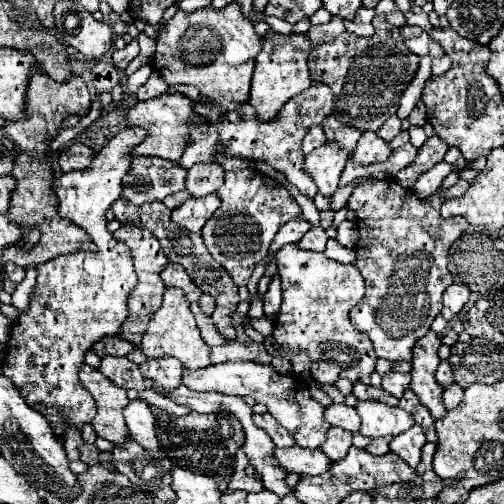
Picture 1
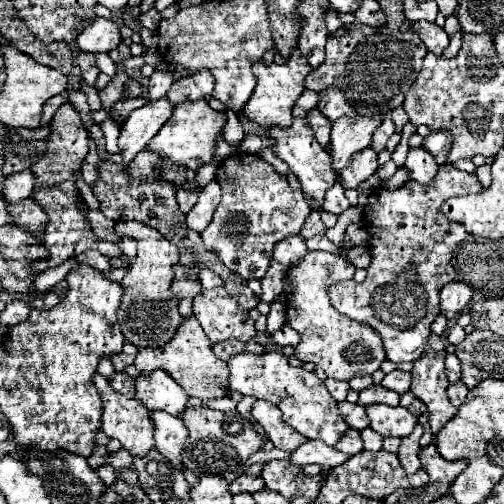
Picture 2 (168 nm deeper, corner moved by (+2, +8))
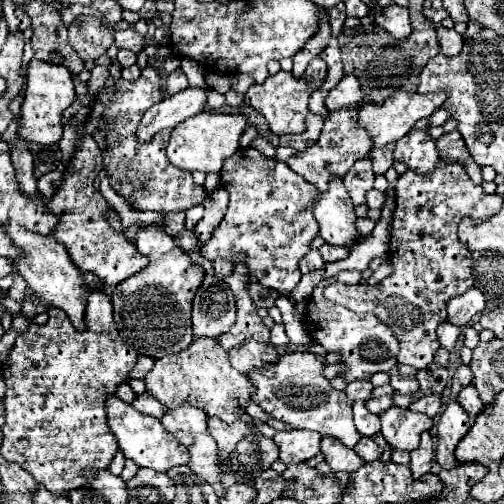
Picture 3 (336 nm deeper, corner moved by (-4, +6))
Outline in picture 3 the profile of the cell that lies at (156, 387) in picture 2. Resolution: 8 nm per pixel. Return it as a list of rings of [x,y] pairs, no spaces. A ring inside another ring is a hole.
[[[184,402],[176,408],[168,408],[160,418],[160,424],[170,432],[180,444],[190,446],[192,436],[206,432],[206,412]]]

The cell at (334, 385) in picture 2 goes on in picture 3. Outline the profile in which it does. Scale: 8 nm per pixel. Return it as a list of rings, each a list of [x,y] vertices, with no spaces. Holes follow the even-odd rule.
[[[356,380],[356,382],[350,382],[348,388],[344,390],[346,398],[348,400],[368,400],[370,398],[370,392],[372,392],[372,384],[370,380]]]

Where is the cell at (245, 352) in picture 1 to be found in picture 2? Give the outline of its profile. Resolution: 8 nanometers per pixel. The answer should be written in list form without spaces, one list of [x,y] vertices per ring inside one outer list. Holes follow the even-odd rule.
[[[228,338],[228,340],[224,340],[224,342],[218,342],[218,344],[212,346],[212,350],[214,350],[214,354],[216,354],[220,360],[224,360],[224,362],[228,362],[232,356],[236,356],[236,354],[240,354],[240,352],[264,354],[264,348],[262,348],[258,342],[254,342],[254,340],[250,340],[250,342],[240,342],[240,340],[236,340],[236,338]]]

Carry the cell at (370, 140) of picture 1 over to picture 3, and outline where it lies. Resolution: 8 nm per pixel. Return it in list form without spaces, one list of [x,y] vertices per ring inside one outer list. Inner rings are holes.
[[[370,158],[358,160],[352,172],[348,170],[344,176],[344,186],[354,204],[366,204],[366,192],[372,188],[372,184],[374,184],[374,170]]]

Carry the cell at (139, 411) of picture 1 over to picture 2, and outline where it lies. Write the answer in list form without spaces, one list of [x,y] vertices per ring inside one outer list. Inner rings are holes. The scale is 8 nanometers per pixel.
[[[152,412],[152,422],[156,426],[156,450],[170,460],[170,464],[184,468],[182,452],[188,438],[188,428],[182,418],[174,418],[168,412]]]

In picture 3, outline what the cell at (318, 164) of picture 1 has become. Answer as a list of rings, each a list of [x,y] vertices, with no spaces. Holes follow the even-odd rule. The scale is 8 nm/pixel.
[[[396,94],[388,98],[386,104],[362,104],[358,108],[358,124],[368,132],[372,140],[372,148],[382,148],[390,142],[400,140],[408,134],[408,130],[418,122],[420,118],[428,118],[434,110],[442,106],[444,94]]]

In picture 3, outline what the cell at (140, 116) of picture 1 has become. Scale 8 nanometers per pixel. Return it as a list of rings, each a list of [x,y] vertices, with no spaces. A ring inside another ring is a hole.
[[[200,112],[186,122],[178,124],[172,130],[170,144],[166,148],[168,160],[188,172],[202,170],[202,172],[220,172],[226,158],[230,158],[238,150],[238,140],[246,130],[246,118],[242,114],[208,114]]]

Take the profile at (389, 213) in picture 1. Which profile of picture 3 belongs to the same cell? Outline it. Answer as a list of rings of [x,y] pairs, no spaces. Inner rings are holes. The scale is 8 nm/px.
[[[440,162],[432,174],[420,176],[412,174],[412,170],[406,170],[398,182],[396,182],[396,210],[394,210],[394,220],[392,220],[392,230],[390,230],[390,262],[394,272],[378,282],[376,286],[368,286],[366,282],[350,286],[334,282],[324,290],[324,296],[330,302],[336,302],[352,312],[372,312],[376,314],[384,324],[392,328],[400,342],[400,354],[398,354],[398,364],[410,364],[416,370],[426,368],[436,350],[440,348],[440,342],[436,338],[436,328],[446,320],[446,302],[452,296],[464,294],[464,290],[474,286],[474,276],[472,276],[472,254],[464,244],[458,240],[458,222],[462,216],[474,216],[474,218],[488,218],[496,214],[502,206],[502,196],[498,194],[486,194],[482,186],[470,182],[468,174],[464,168],[458,164],[446,164]]]

